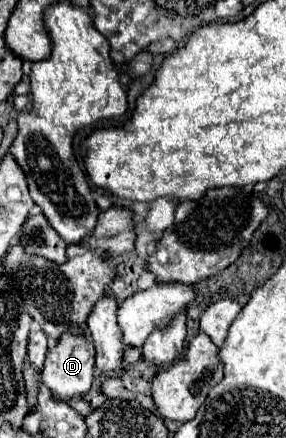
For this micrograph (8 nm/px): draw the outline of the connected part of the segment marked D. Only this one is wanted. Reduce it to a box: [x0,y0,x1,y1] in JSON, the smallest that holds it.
[41,333,95,403]

